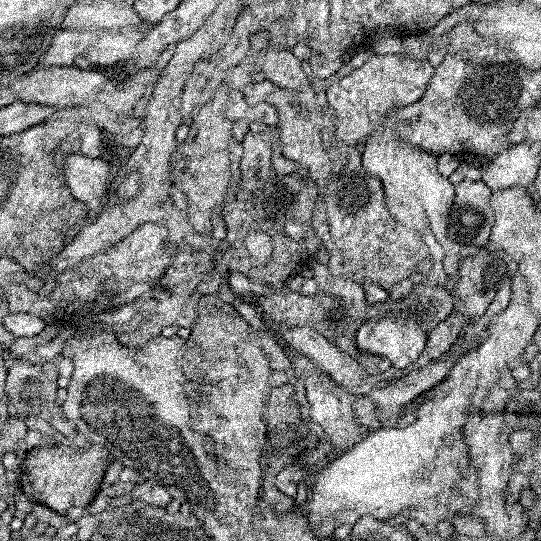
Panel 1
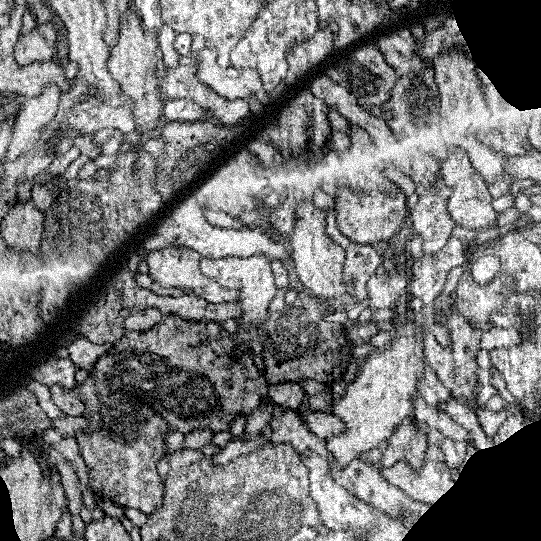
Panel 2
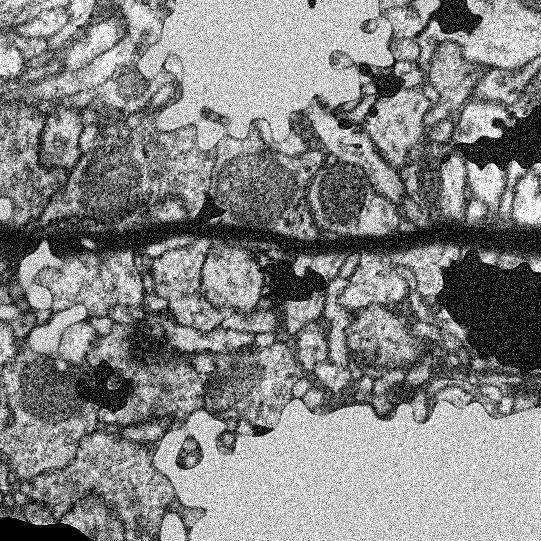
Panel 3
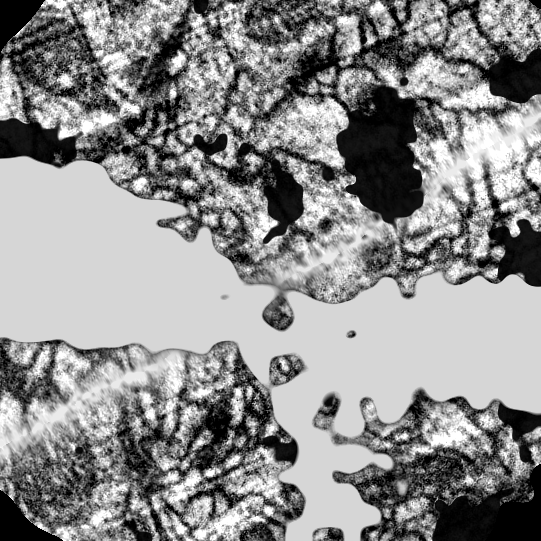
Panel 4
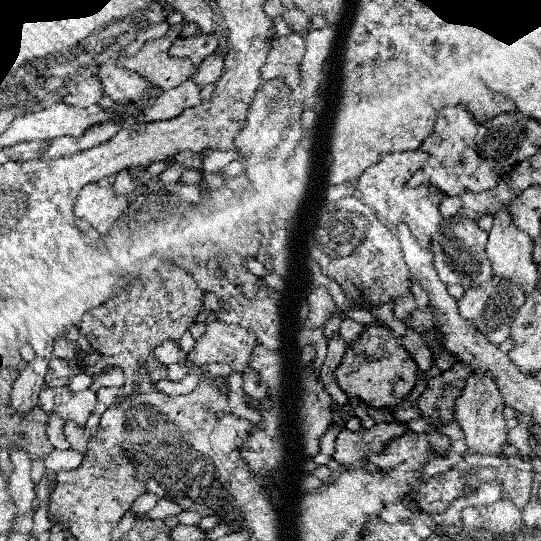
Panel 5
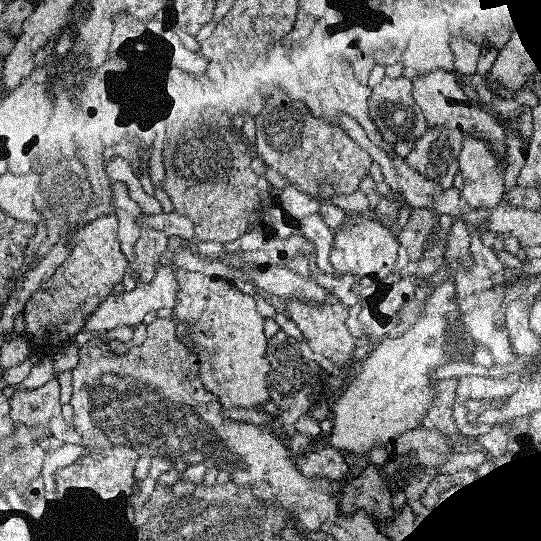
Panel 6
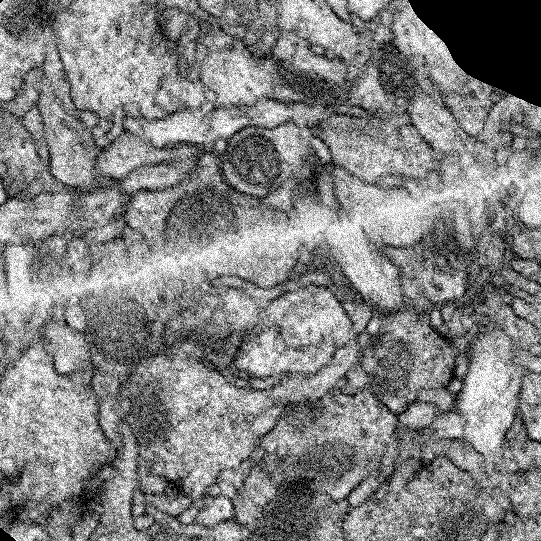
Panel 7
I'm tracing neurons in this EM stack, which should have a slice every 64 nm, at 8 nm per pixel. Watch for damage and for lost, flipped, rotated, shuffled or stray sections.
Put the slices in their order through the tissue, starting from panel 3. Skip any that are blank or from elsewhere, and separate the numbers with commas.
3, 7, 2, 5, 6, 1, 4

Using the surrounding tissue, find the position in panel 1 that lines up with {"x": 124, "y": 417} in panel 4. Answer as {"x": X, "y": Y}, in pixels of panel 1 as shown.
{"x": 52, "y": 211}

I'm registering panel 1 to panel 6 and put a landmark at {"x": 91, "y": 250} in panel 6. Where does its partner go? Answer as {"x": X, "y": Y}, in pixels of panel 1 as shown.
{"x": 133, "y": 250}

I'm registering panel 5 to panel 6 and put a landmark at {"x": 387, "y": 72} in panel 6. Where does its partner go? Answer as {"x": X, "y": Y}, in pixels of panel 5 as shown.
{"x": 472, "y": 219}

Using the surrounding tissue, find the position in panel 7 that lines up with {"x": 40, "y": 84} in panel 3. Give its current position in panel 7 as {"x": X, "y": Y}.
{"x": 10, "y": 334}

